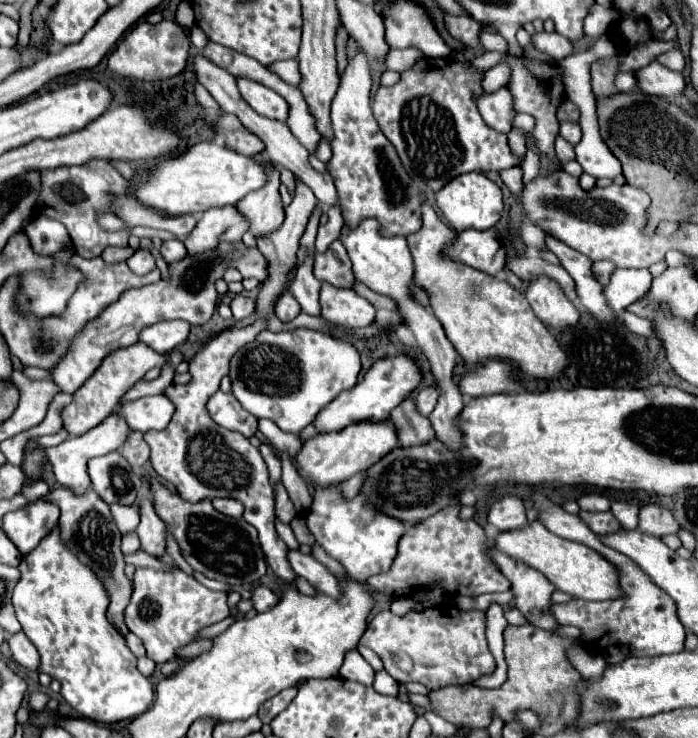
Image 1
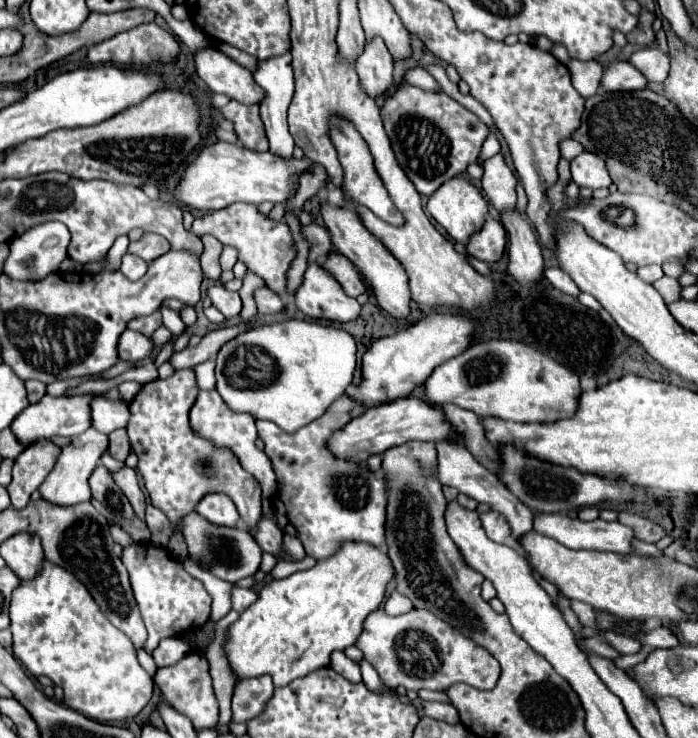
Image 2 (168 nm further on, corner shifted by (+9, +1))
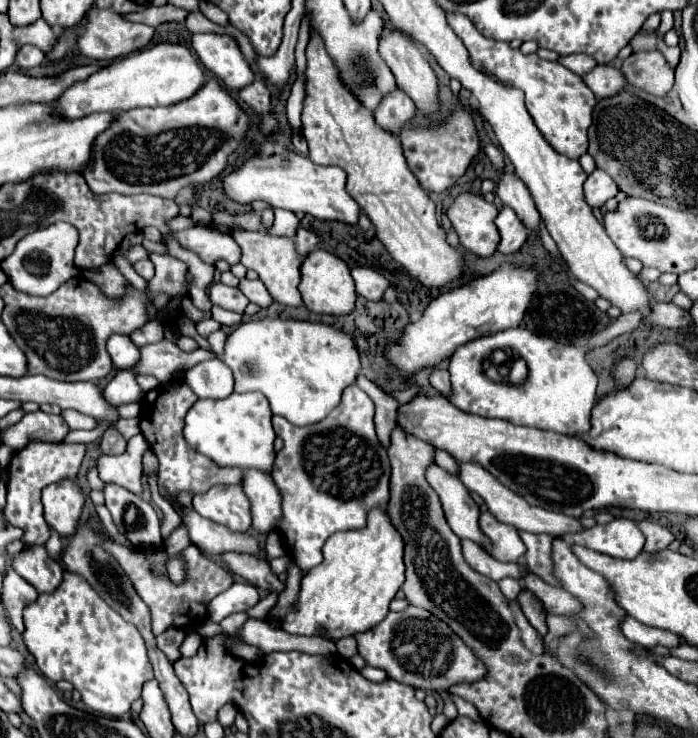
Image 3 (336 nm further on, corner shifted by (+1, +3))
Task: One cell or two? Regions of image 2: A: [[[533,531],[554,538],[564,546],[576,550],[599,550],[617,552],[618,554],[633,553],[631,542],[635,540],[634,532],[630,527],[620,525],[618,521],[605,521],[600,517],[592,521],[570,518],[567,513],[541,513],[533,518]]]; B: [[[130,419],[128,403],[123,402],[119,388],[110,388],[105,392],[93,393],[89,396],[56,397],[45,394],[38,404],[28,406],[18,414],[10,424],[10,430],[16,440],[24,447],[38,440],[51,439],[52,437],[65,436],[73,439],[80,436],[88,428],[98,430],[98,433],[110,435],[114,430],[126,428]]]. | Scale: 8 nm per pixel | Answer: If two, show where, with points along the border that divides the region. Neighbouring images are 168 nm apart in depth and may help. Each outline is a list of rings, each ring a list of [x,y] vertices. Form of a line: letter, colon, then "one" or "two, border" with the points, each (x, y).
A: one
B: two, border (88, 398), (87, 407), (89, 409), (91, 427)

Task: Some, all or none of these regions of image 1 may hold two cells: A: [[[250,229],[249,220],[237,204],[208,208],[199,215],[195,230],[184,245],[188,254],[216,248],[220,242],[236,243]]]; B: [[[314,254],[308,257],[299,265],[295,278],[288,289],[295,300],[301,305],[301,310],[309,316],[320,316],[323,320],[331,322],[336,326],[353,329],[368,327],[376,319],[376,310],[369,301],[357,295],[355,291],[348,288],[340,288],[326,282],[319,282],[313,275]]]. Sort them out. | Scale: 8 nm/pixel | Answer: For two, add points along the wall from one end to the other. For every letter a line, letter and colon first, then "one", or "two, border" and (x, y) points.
A: one
B: two, border (322, 282), (319, 289), (320, 315)

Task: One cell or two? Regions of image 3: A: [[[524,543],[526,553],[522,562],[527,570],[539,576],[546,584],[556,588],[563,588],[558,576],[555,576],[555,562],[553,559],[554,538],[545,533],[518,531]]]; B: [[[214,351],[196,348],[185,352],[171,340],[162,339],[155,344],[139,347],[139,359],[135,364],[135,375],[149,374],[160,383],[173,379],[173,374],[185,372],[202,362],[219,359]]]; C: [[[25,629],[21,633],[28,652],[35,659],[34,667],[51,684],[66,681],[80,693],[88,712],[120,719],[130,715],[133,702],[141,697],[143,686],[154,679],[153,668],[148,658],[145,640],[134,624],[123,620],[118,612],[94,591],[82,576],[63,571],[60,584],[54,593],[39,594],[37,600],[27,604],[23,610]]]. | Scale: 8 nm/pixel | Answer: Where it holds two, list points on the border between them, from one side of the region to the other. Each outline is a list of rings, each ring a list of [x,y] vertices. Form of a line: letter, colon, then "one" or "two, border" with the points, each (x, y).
A: one
B: one
C: one

